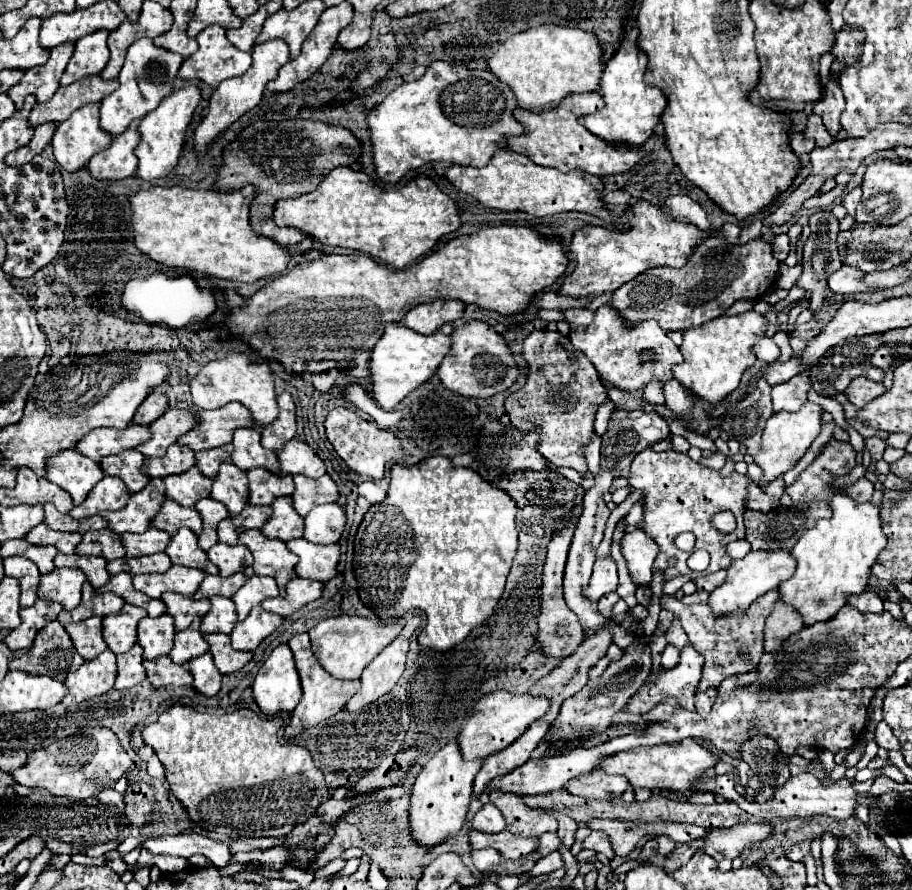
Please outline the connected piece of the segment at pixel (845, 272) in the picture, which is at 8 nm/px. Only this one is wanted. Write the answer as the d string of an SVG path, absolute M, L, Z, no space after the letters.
M841 267L829 277L829 287L837 295L855 295L855 293L873 293L883 287L871 287L863 281L863 271L855 267Z

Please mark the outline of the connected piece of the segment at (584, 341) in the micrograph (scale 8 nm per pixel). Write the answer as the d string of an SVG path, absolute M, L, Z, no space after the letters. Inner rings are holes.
M611 305L599 307L589 327L573 327L569 339L579 351L587 355L587 359L595 365L599 375L609 385L625 391L643 389L653 377L665 383L673 377L671 367L683 361L679 347L667 337L667 333L655 321L643 321L641 325L625 327Z

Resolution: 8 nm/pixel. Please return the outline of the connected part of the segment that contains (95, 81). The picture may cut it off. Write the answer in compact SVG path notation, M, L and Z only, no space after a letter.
M99 75L85 77L77 83L71 83L67 87L59 87L57 93L41 105L35 105L29 115L29 125L39 127L43 123L61 123L69 119L69 115L77 109L81 109L87 103L99 103L103 97L111 95L119 87L117 79L105 81Z

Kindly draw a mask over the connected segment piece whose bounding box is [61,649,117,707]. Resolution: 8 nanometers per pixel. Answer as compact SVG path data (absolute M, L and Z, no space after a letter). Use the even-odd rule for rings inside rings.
M105 649L101 655L97 655L91 661L85 661L79 671L71 673L65 681L69 695L61 701L65 707L73 703L87 701L91 697L103 695L113 689L117 677L117 665L115 665L115 653L111 649Z

